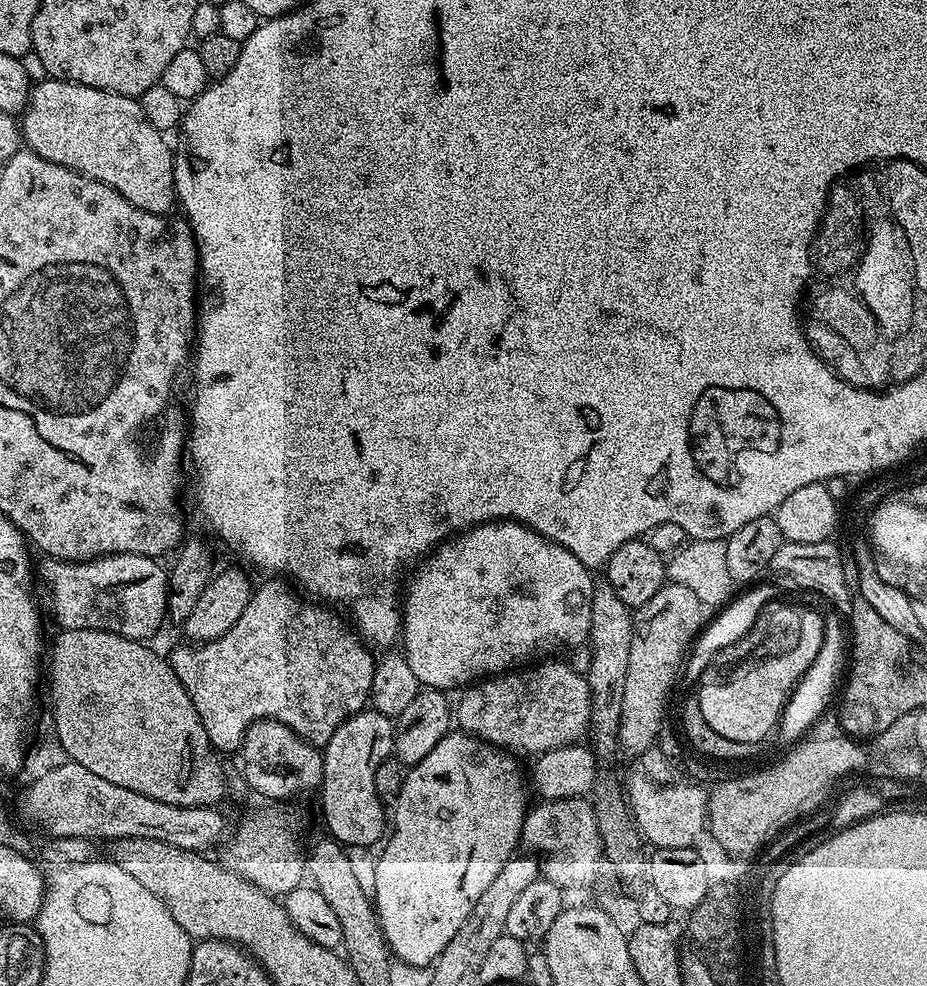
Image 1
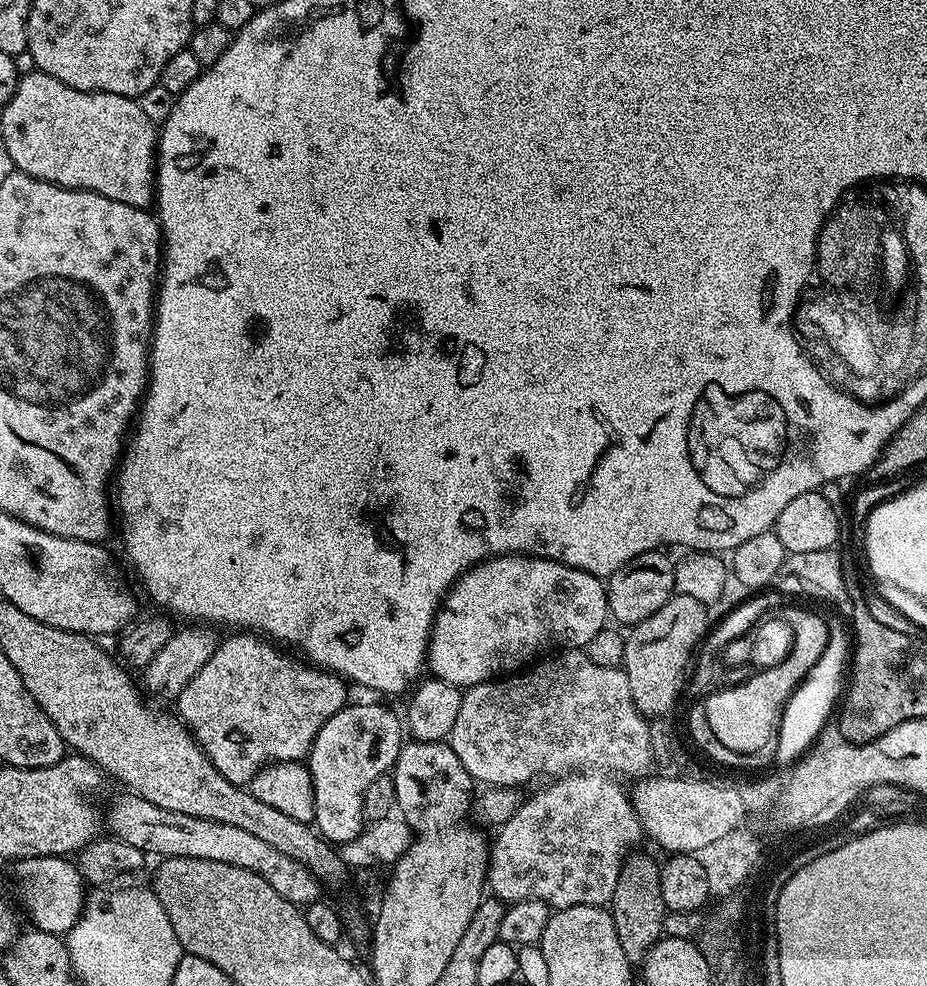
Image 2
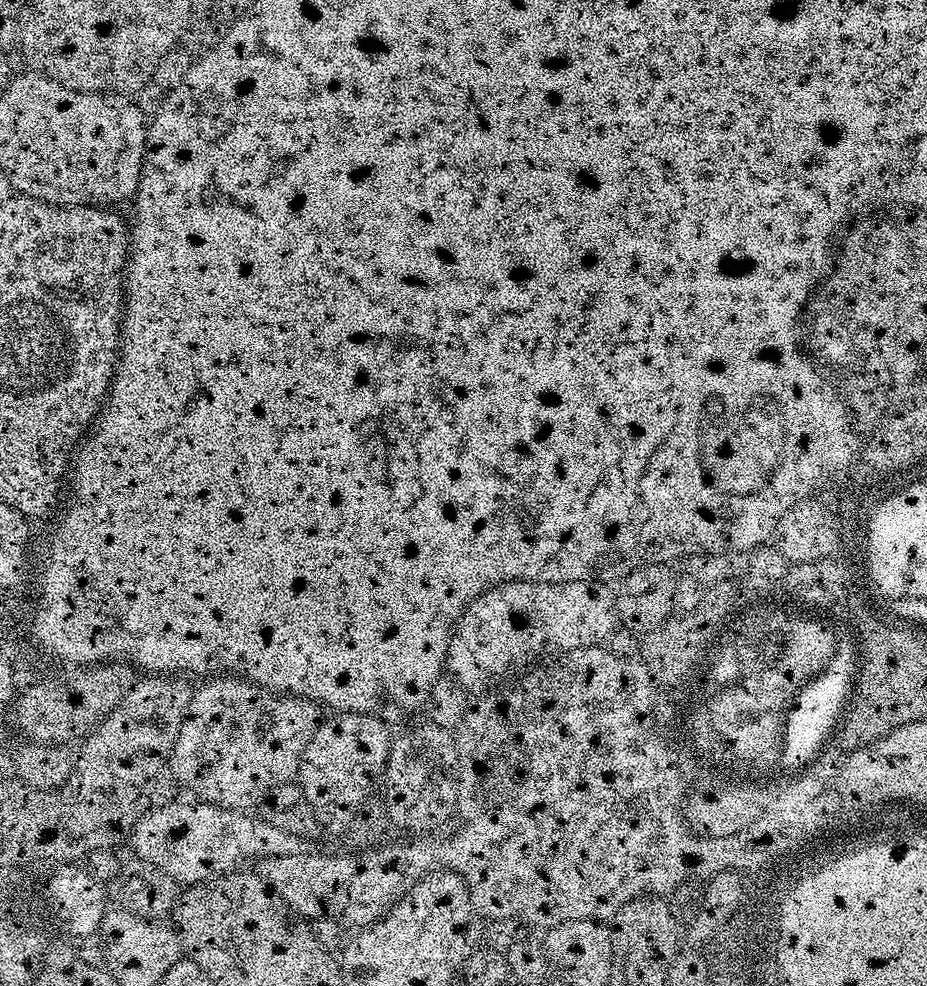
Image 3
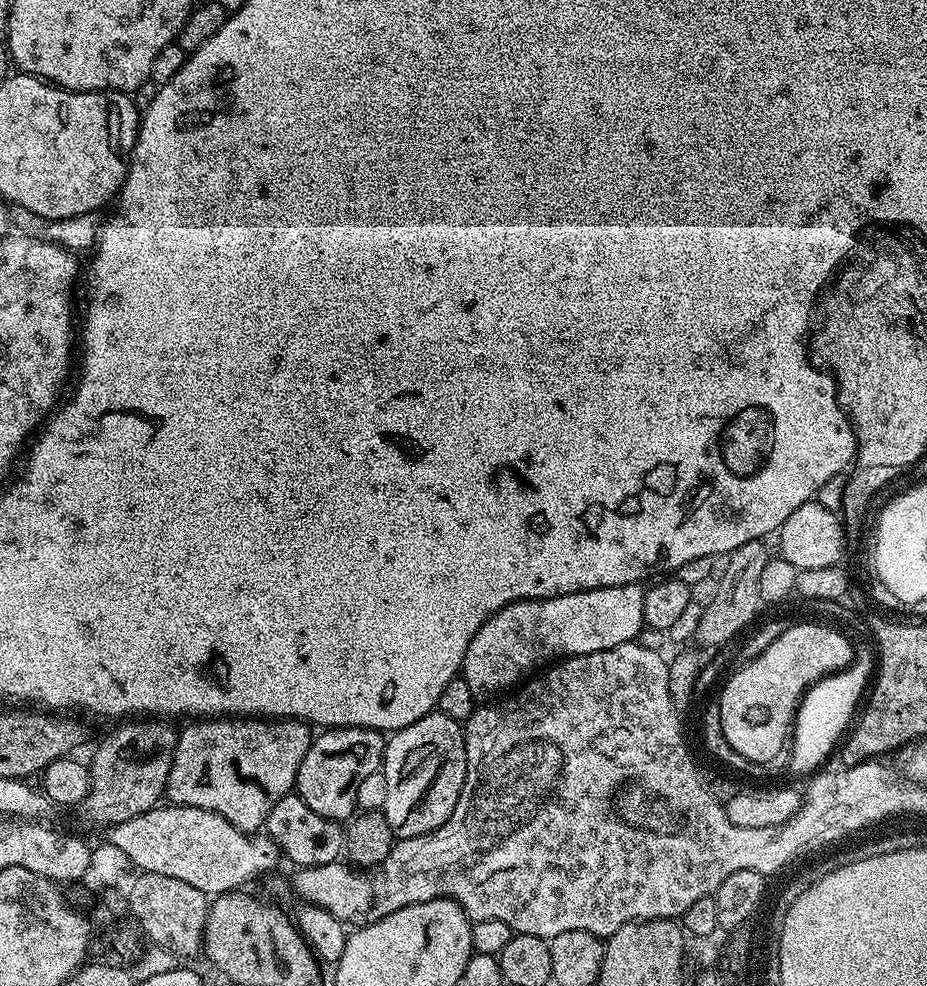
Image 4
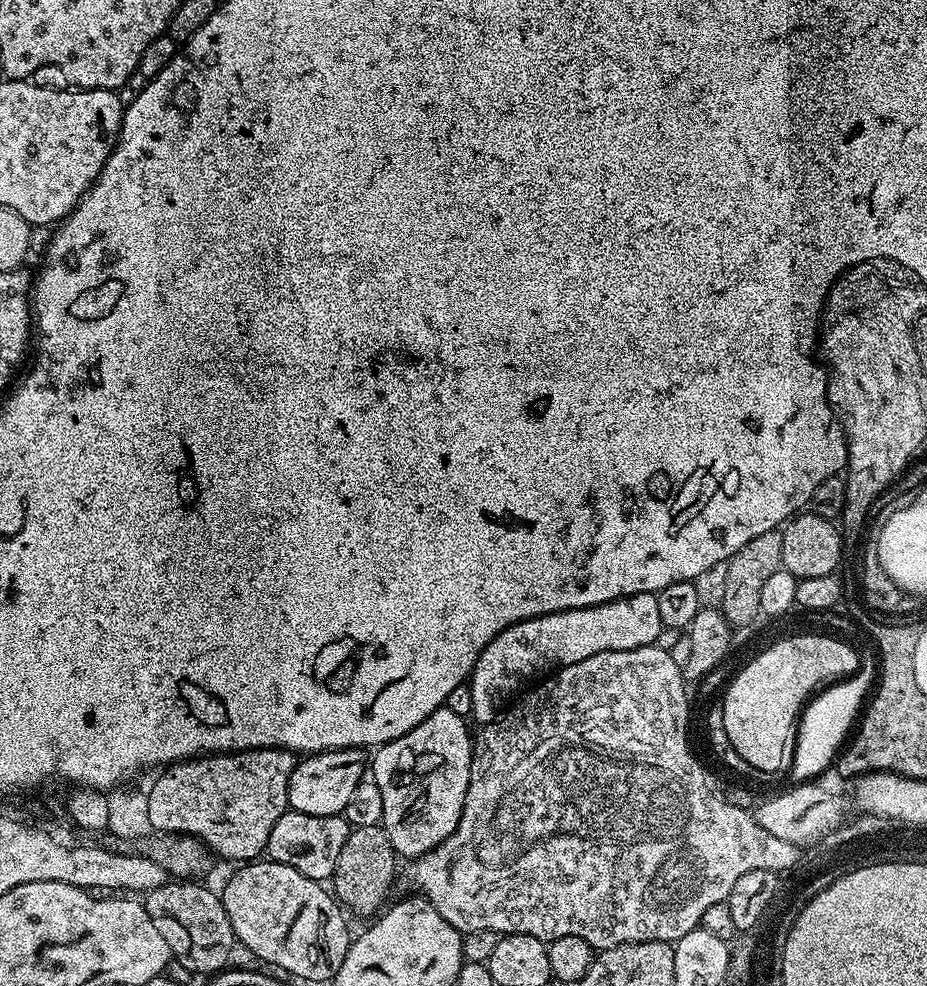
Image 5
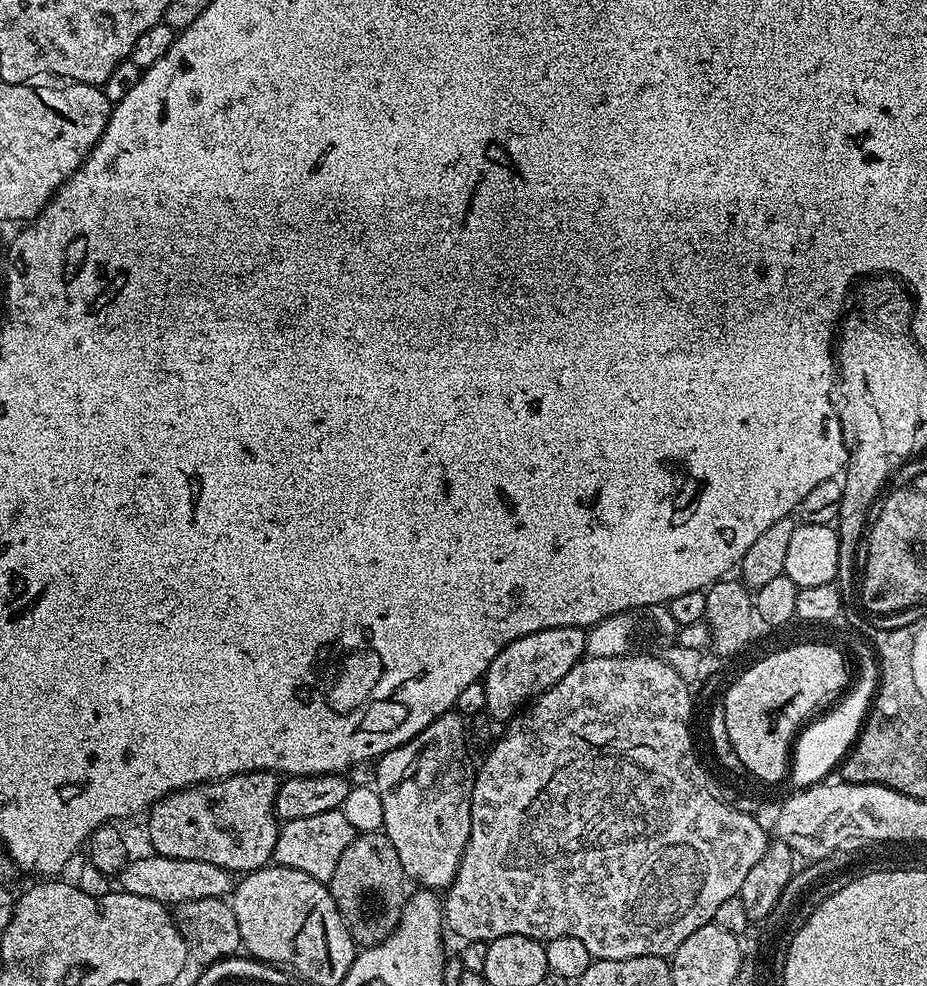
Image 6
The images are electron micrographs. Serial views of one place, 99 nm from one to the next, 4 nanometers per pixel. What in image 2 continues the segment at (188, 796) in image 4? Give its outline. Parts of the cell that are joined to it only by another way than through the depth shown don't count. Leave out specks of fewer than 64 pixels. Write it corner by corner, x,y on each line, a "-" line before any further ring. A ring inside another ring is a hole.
232,634
229,640
221,639
210,662
202,666
178,697
178,715
188,725
200,749
227,780
241,786
251,785
269,762
303,761
318,730
322,730
325,722
334,718
334,714
338,714
338,710
342,710
350,700
349,685
335,672
325,672
311,662
279,650
284,651
271,639
259,634

